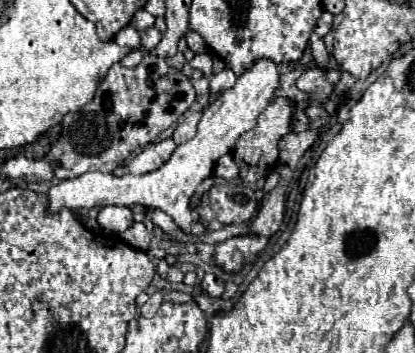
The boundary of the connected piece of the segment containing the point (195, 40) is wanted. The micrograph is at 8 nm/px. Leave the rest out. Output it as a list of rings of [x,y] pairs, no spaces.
[[[189,31],[187,37],[185,37],[185,41],[187,41],[187,47],[189,47],[193,53],[205,53],[205,51],[207,51],[205,41],[203,41],[201,35],[195,33],[195,31]]]

